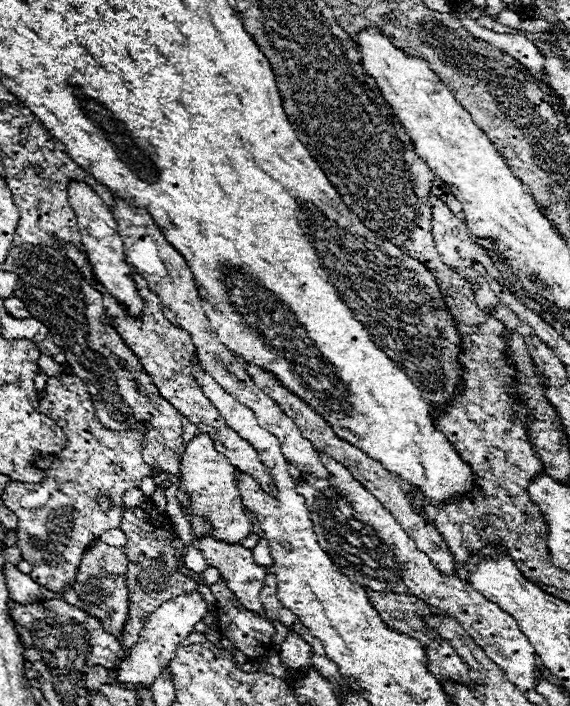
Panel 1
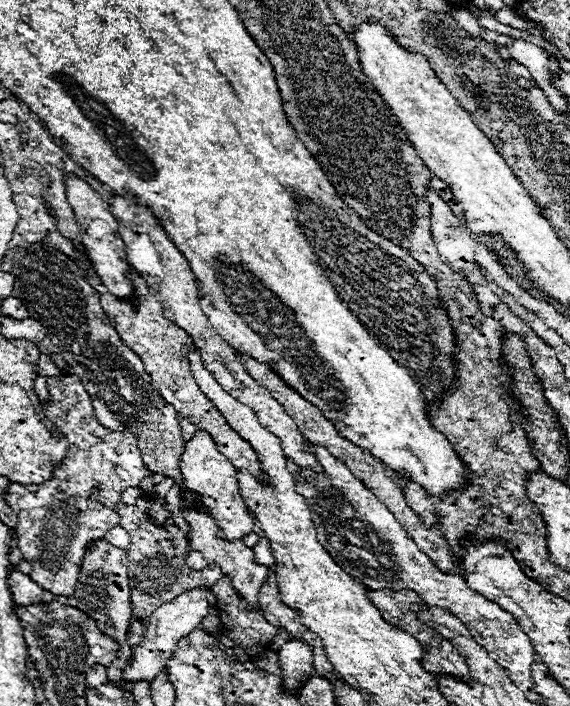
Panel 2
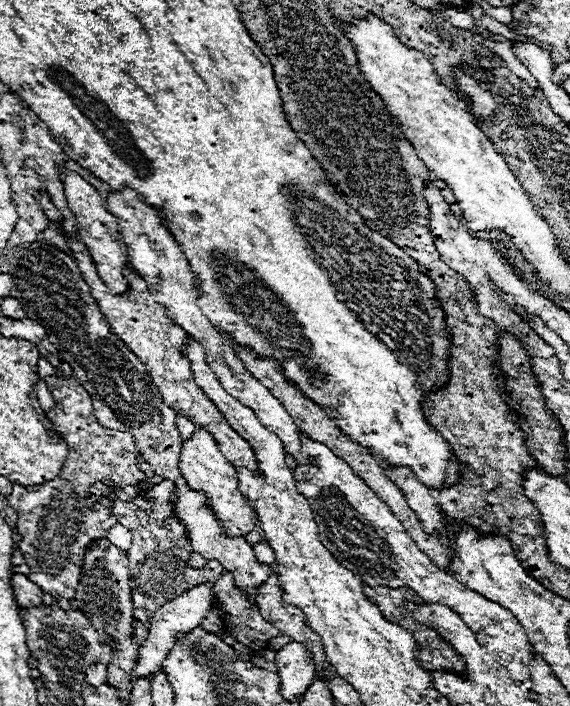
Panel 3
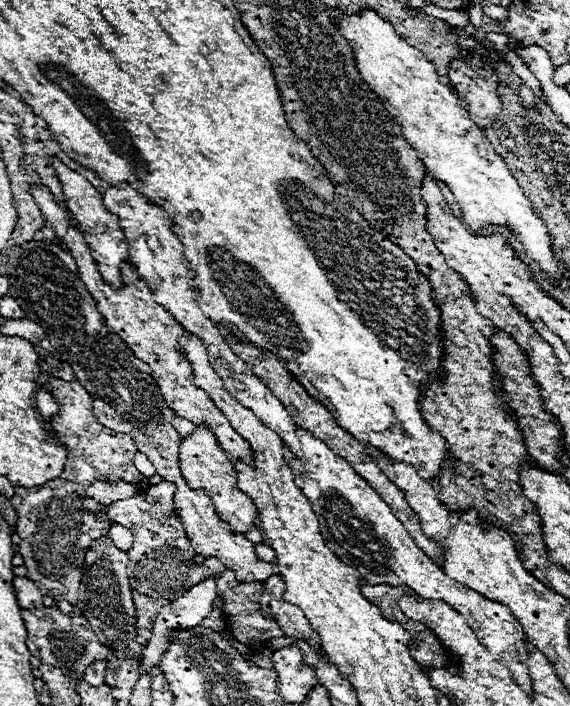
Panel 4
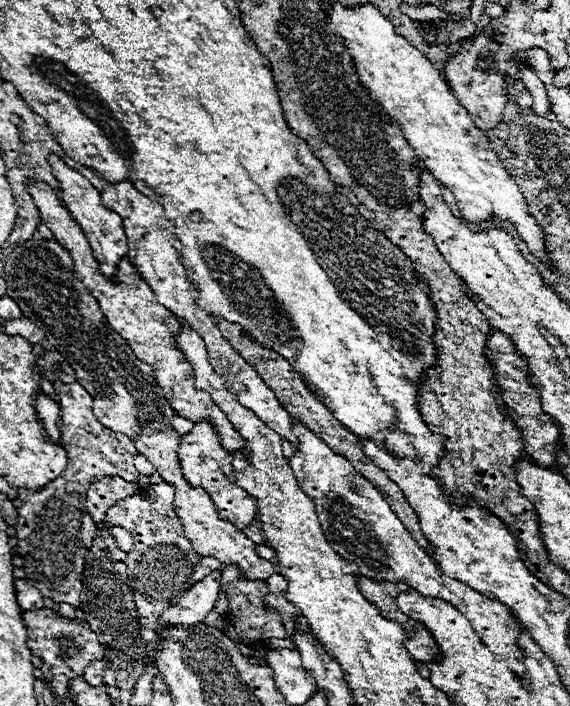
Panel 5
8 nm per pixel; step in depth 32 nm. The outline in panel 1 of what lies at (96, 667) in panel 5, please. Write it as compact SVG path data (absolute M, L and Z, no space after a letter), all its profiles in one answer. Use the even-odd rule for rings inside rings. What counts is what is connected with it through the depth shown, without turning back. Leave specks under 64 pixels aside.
M98 666L98 668L92 668L88 672L88 682L86 682L86 688L88 690L98 690L102 684L110 684L110 678L108 678L108 670Z

